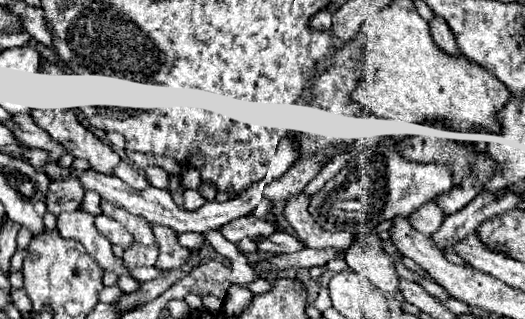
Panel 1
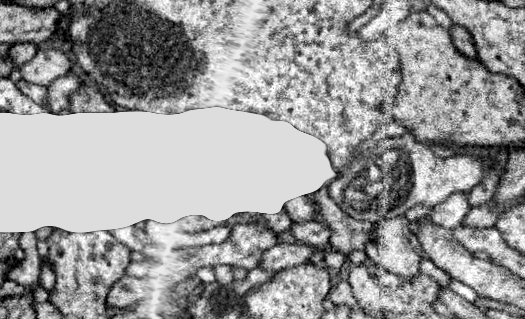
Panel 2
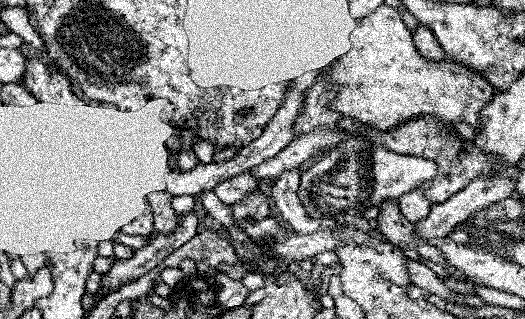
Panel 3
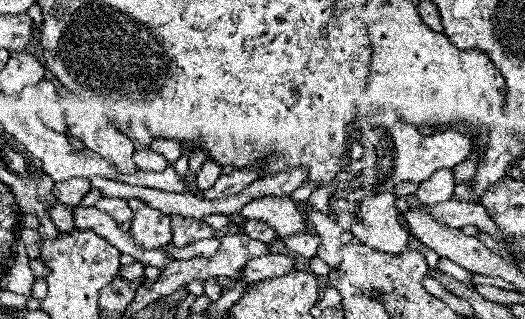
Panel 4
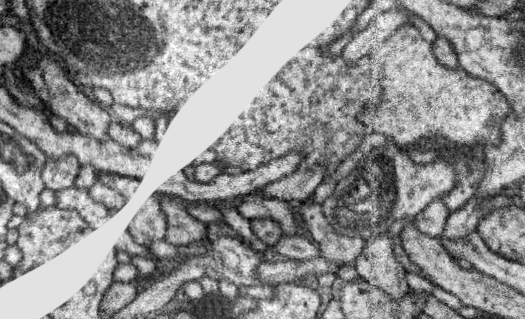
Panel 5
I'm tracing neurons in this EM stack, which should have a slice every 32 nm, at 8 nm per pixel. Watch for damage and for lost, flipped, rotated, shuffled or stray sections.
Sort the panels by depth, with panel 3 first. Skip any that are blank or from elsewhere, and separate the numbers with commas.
3, 1, 5, 2, 4

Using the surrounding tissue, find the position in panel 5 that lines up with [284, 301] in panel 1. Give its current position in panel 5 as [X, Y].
[294, 312]

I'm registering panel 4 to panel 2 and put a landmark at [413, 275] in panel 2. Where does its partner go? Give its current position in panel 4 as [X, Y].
[399, 253]

